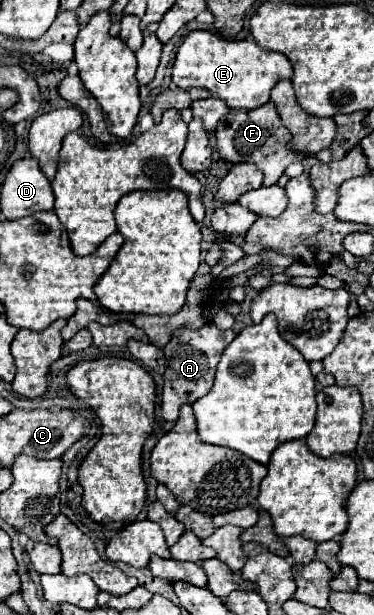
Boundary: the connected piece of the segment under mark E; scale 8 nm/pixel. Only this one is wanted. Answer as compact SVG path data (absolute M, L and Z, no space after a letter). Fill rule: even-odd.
M191 31L181 43L173 65L173 83L177 87L203 87L211 95L225 99L231 109L257 109L265 105L271 89L291 75L293 67L283 53L267 51L255 41L225 39L211 31Z

